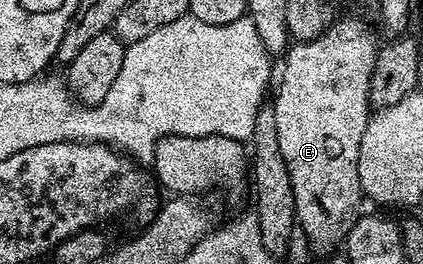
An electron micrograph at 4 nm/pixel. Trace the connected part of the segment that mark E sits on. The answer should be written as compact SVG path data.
M344 20L340 28L330 26L310 42L293 43L282 60L284 81L276 92L276 101L271 101L270 107L274 110L274 126L278 126L282 162L286 162L286 170L290 170L296 222L299 231L304 231L305 238L316 248L343 245L362 215L358 176L359 147L370 117L370 78L376 69L377 53L375 34L360 20Z

